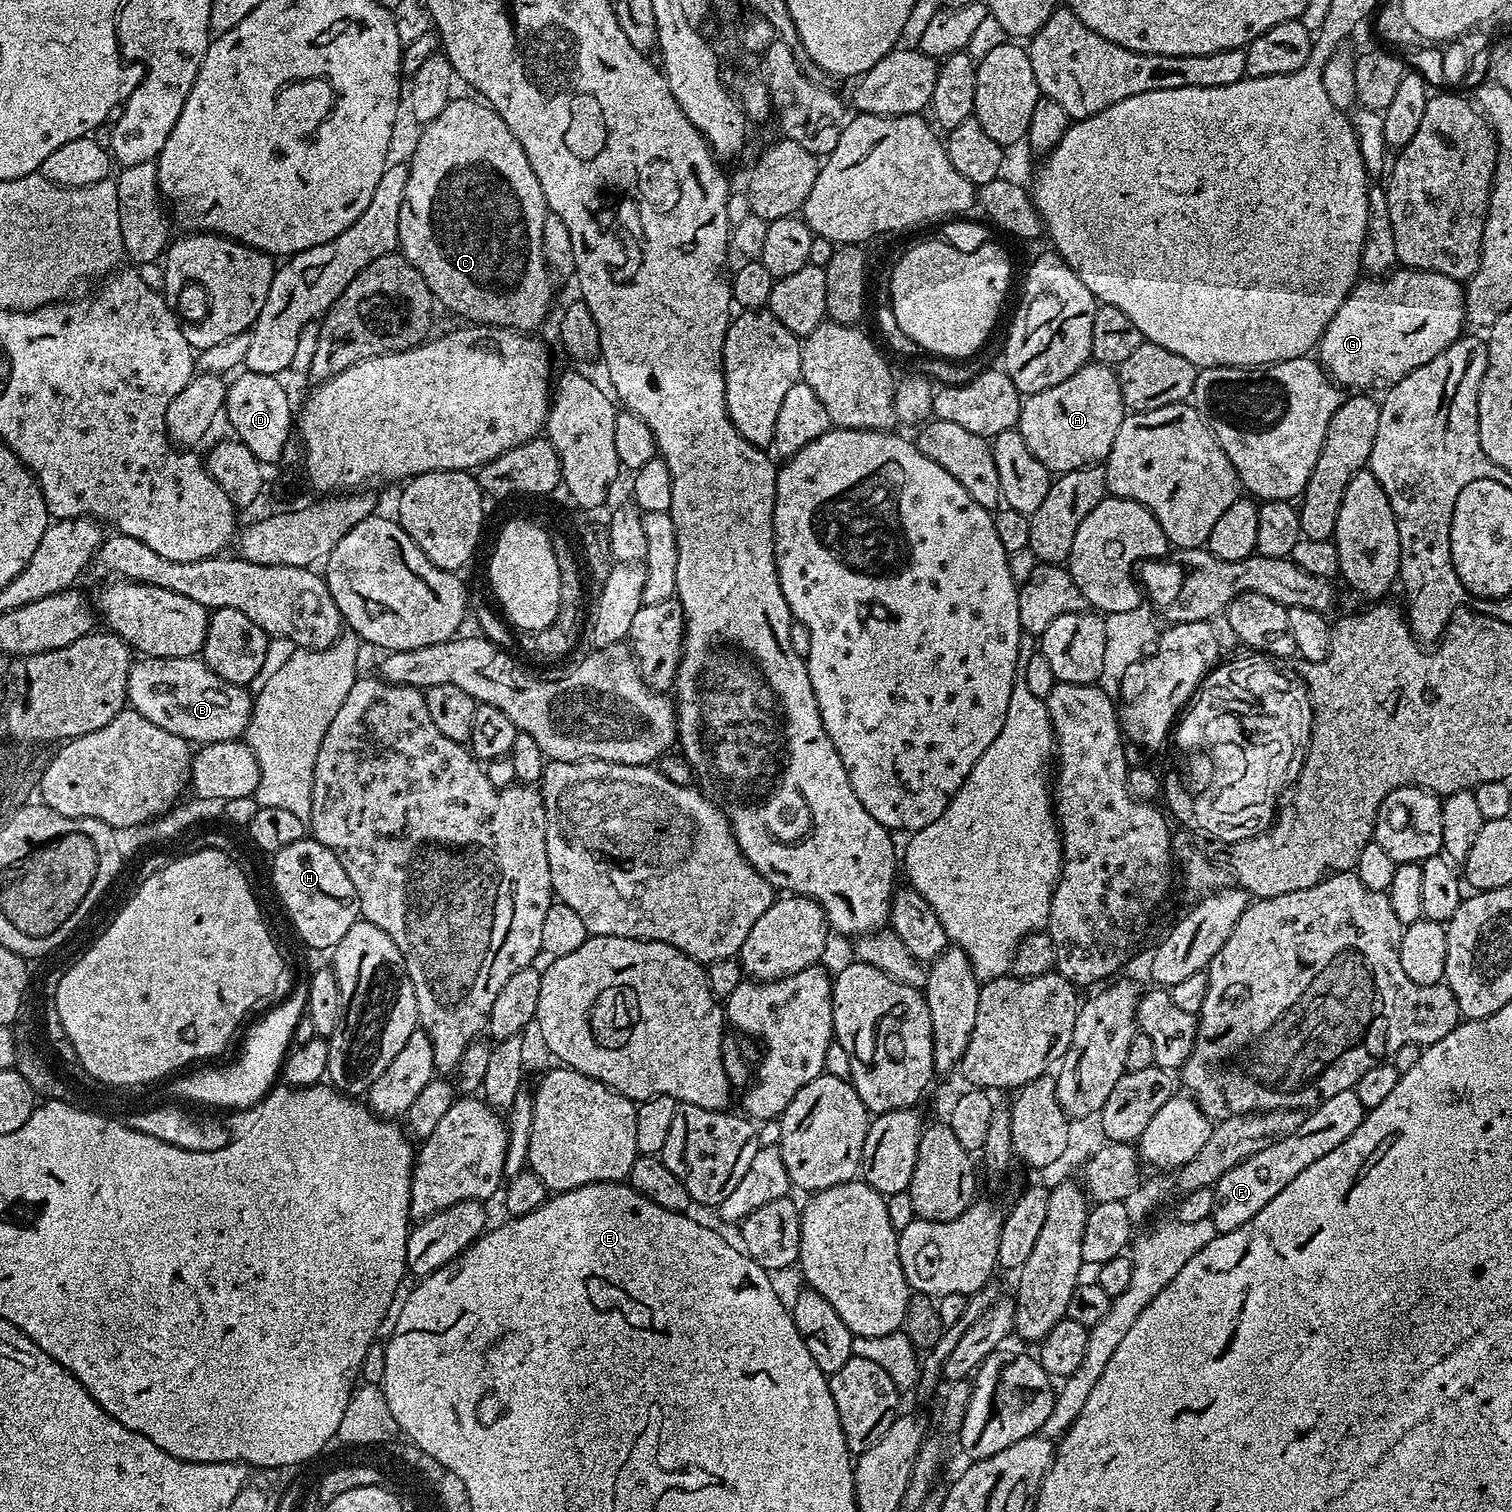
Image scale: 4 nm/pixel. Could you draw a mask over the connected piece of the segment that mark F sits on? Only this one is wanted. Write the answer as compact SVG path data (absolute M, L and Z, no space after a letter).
M1342 1090L1342 1094L1334 1094L1334 1098L1311 1109L1305 1115L1300 1131L1258 1150L1258 1154L1246 1158L1246 1162L1238 1162L1234 1170L1226 1170L1226 1174L1222 1174L1212 1188L1214 1206L1210 1218L1217 1233L1238 1230L1238 1226L1250 1222L1250 1218L1254 1218L1254 1214L1258 1214L1258 1210L1262 1210L1262 1206L1274 1198L1274 1194L1282 1194L1282 1190L1286 1190L1286 1186L1290 1186L1290 1182L1294 1182L1294 1178L1298 1178L1306 1166L1318 1162L1322 1154L1330 1154L1334 1146L1342 1146L1342 1142L1346 1142L1346 1138L1358 1130L1365 1115L1366 1109L1358 1100L1356 1091Z

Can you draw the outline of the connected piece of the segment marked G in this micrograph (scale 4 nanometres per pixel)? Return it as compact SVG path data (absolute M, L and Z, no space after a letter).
M1401 267L1383 278L1364 278L1352 287L1352 292L1338 306L1318 345L1318 359L1324 371L1337 384L1348 390L1387 390L1418 366L1426 366L1430 358L1442 354L1466 328L1464 293L1461 281L1446 278L1437 272L1417 272Z

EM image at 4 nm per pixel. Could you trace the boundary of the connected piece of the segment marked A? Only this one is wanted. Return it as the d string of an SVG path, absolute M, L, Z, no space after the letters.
M1089 362L1070 374L1066 382L1058 382L1058 386L1050 386L1050 390L1025 395L1020 406L1018 431L1026 446L1030 446L1030 454L1034 454L1034 458L1038 458L1038 462L1042 462L1042 466L1046 466L1049 472L1059 474L1078 470L1086 464L1107 461L1110 446L1114 446L1118 426L1122 426L1125 415L1126 409L1116 372L1107 364Z

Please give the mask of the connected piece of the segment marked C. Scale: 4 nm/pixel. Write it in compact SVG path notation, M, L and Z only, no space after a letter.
M449 100L446 110L438 114L428 124L423 125L420 137L416 140L416 149L412 152L412 161L407 161L408 177L404 201L398 213L398 240L399 255L404 256L426 278L426 286L430 286L433 297L444 308L449 308L456 316L465 316L465 321L476 326L491 326L493 328L515 328L517 332L531 333L548 316L548 307L552 304L552 280L548 264L544 261L544 243L542 242L542 230L544 219L548 216L548 203L544 200L542 186L530 166L530 158L526 158L526 150L510 134L510 126L502 122L502 118L493 108L476 100Z

